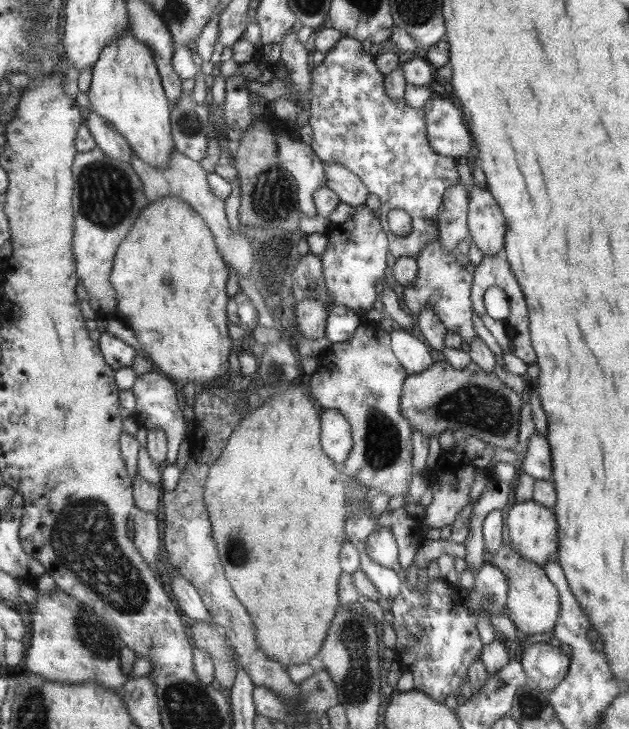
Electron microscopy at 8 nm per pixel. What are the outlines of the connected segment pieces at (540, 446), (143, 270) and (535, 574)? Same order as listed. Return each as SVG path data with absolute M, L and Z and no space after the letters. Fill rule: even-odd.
M535 431L526 444L521 468L535 480L552 480L551 448L547 436Z
M167 197L149 203L128 231L114 258L111 283L118 296L118 317L141 342L142 353L155 365L155 370L182 384L210 384L228 372L232 338L228 334L228 268L216 250L211 228L190 204Z
M502 546L498 553L488 554L485 550L485 564L496 566L508 578L507 609L506 615L514 622L517 629L526 635L550 632L559 620L560 604L557 586L539 565L524 560L511 547Z

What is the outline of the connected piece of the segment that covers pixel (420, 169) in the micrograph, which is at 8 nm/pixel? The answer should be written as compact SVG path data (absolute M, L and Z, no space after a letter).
M342 37L339 42L327 53L326 59L319 65L315 66L312 71L313 76L313 96L310 99L310 125L312 126L313 132L313 140L311 143L312 150L320 157L324 163L338 163L340 165L344 165L347 169L350 169L353 173L356 173L356 176L359 176L359 180L363 182L364 185L367 186L367 189L370 190L371 194L376 195L381 202L381 207L379 210L379 219L383 228L386 230L388 228L388 212L394 209L394 207L405 210L410 215L412 219L412 232L408 234L408 236L396 236L396 234L392 234L390 230L387 231L388 240L390 240L390 248L392 252L392 260L397 258L402 258L402 256L408 256L408 258L416 258L418 254L420 254L420 250L426 246L426 244L430 244L430 242L434 242L434 238L439 238L439 230L438 230L438 214L440 214L440 206L442 206L442 201L444 199L444 194L450 186L455 186L457 182L460 182L460 175L458 174L458 167L456 166L456 160L452 157L446 157L444 155L440 155L440 153L436 153L434 149L432 149L431 141L428 140L427 136L427 114L425 114L425 110L423 108L411 108L411 106L406 103L404 100L392 100L393 98L389 96L386 90L386 81L385 76L383 76L376 68L376 64L374 62L360 62L358 58L364 54L364 50L362 50L362 46L360 46L361 42L358 40L350 38L350 37Z

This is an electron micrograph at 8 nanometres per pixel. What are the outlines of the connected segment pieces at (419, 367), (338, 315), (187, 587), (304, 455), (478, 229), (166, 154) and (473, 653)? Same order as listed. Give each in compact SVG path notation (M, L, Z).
M395 328L391 336L391 347L409 375L426 371L434 364L430 356L430 352L433 352L430 346L426 346L422 339L418 340L406 330Z
M338 305L330 307L325 336L332 345L350 340L359 327L360 316L353 309Z
M178 570L174 572L171 586L176 602L178 602L180 609L190 620L206 621L206 623L210 623L213 620L201 600L200 594L194 589L192 583L181 577L181 573Z
M289 384L288 387L281 388L281 390L262 388L262 392L264 393L264 403L260 407L252 409L246 418L240 421L240 426L231 434L228 445L223 448L222 456L219 456L211 465L206 486L206 503L211 516L211 528L213 530L216 528L216 532L214 532L216 545L220 544L219 558L224 560L224 568L228 568L228 580L232 580L232 588L236 588L236 596L240 596L240 602L250 612L251 619L255 623L255 638L258 640L259 648L263 649L271 661L279 662L288 668L291 665L308 664L316 660L316 656L320 654L320 649L327 639L326 632L334 622L338 604L341 604L338 602L338 578L343 571L340 570L338 552L340 552L344 540L347 540L347 534L344 534L344 520L346 520L344 484L348 477L342 476L336 470L336 464L323 451L323 445L320 444L320 414L316 410L314 402L304 394L302 386Z
M475 185L469 196L467 227L470 237L484 255L500 254L507 231L502 209L486 186Z
M129 23L124 34L105 47L93 67L88 95L92 111L126 138L136 156L162 170L170 164L175 139L170 132L170 101L164 96L158 72L154 54L136 40Z
M398 568L403 580L401 594L390 600L393 614L393 628L397 634L395 648L392 651L403 668L414 675L414 690L426 693L432 700L445 703L446 697L454 694L457 697L464 692L464 683L468 681L468 670L475 660L480 660L483 651L483 640L475 624L475 618L464 606L463 597L455 588L442 579L428 580L428 589L419 593L408 588L406 573Z

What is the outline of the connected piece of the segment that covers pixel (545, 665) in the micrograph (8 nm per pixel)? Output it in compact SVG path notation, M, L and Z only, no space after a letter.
M534 642L522 651L523 670L545 692L558 687L566 678L568 664L571 664L568 655L561 651L556 642Z

